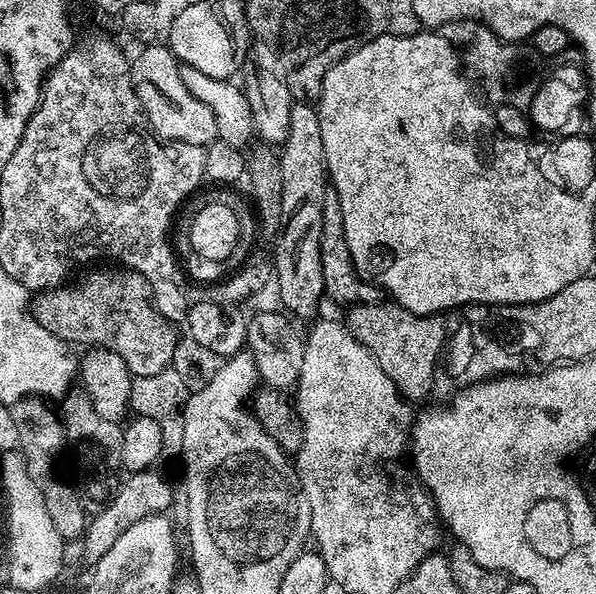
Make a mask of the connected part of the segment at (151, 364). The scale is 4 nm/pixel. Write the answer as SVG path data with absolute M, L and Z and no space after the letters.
M126 268L111 269L115 270L99 270L80 282L38 291L29 302L31 315L62 342L82 348L104 346L117 352L135 378L157 376L157 372L170 367L180 331L155 314L151 285L145 276Z

